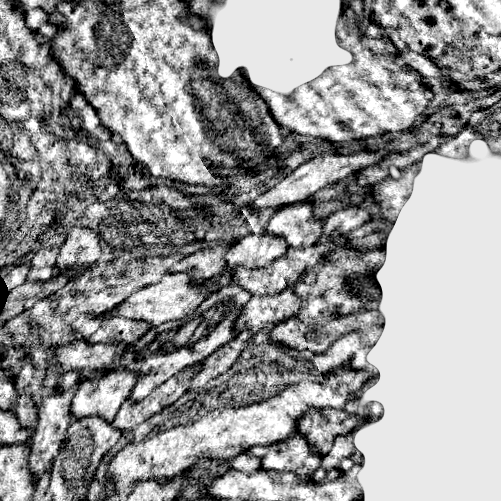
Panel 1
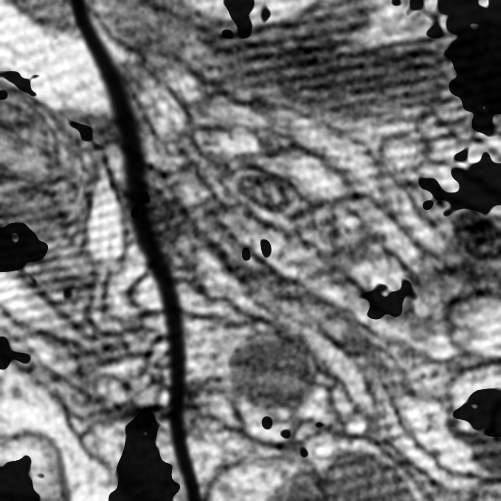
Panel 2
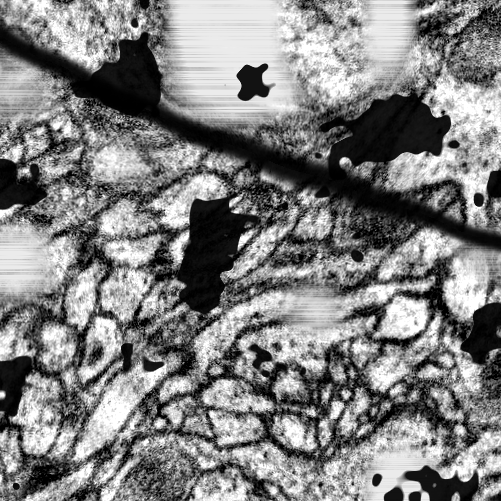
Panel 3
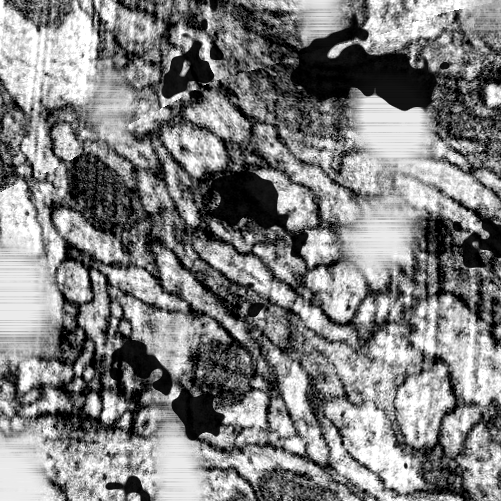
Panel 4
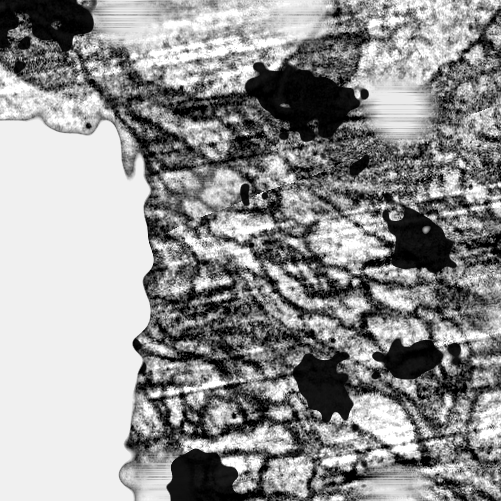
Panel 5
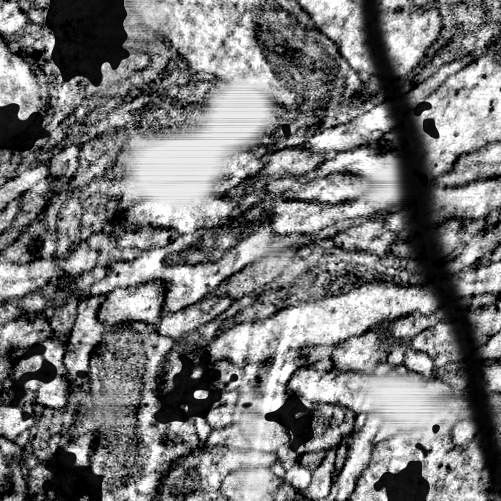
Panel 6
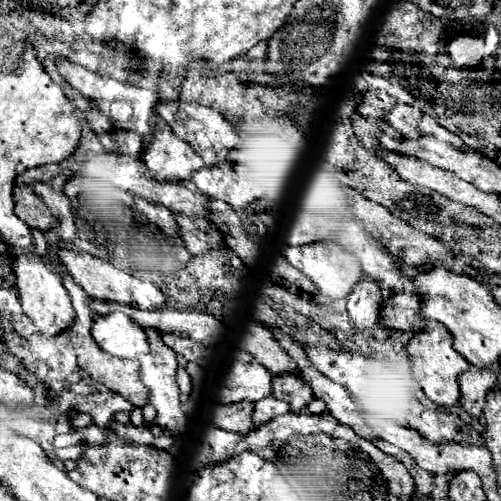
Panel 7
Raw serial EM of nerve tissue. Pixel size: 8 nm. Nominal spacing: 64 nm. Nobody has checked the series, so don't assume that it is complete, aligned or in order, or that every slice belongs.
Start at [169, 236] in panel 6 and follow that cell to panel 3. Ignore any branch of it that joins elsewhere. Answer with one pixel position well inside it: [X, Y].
[124, 219]

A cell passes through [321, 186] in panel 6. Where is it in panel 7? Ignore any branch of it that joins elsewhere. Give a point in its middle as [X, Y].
[237, 184]

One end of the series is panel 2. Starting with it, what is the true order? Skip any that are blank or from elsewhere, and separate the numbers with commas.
2, 4, 7, 3, 5, 1, 6

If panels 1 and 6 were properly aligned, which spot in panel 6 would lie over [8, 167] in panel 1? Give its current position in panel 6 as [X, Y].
[31, 64]

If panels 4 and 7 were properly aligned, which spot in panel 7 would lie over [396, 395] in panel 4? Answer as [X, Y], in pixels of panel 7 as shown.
[401, 355]

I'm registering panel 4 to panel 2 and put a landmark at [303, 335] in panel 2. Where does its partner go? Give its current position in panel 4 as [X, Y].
[250, 337]

